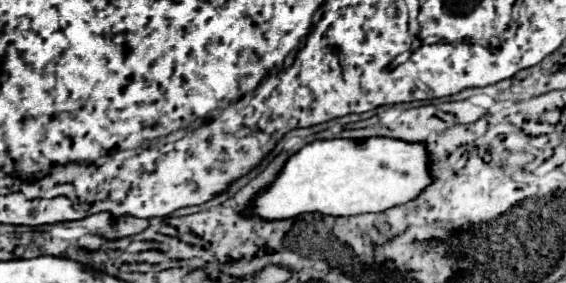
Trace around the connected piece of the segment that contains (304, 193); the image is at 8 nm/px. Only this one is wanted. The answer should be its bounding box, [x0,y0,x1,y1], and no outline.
[246,138,434,220]

